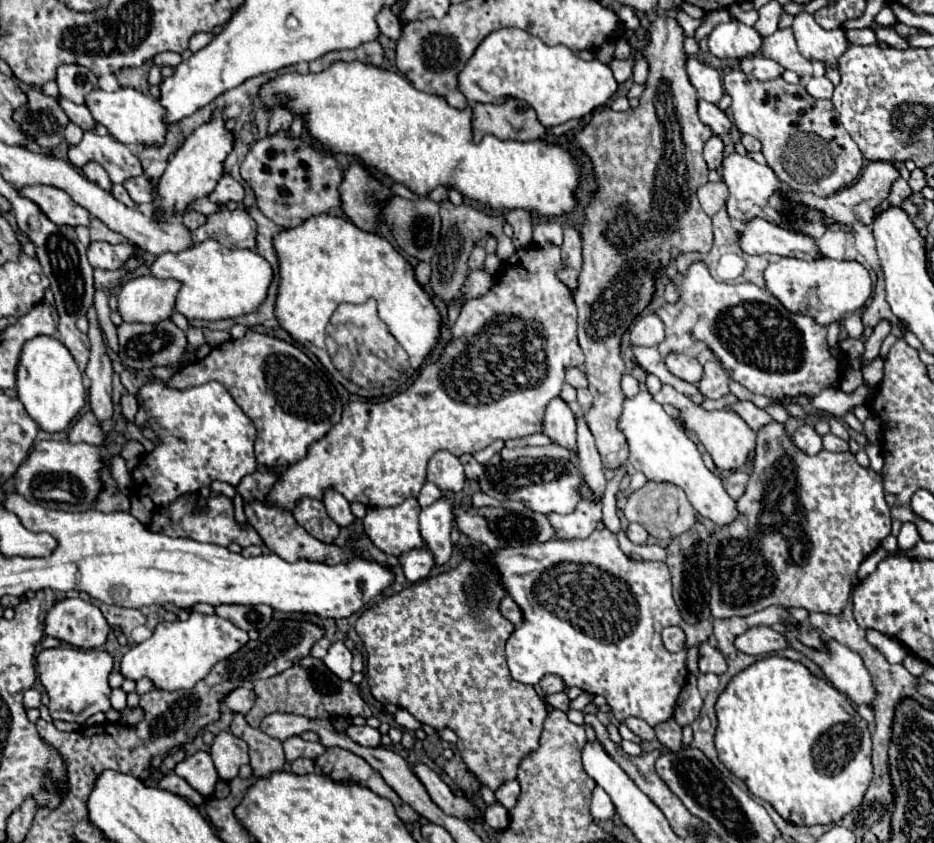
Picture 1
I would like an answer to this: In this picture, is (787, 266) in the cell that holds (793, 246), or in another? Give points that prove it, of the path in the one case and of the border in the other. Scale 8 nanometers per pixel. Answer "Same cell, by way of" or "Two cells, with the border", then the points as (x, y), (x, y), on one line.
Two cells, with the border (772, 258), (784, 256), (795, 257), (798, 259), (805, 259), (811, 261), (812, 259), (817, 259), (821, 256)

